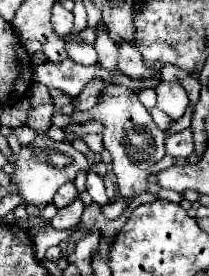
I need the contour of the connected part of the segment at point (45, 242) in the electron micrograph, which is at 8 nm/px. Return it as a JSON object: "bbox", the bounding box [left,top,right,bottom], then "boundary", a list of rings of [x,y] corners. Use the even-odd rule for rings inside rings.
{"bbox":[34,226,78,260],"boundary":[[[52,226],[40,230],[40,232],[36,234],[36,238],[34,238],[36,258],[42,260],[42,258],[44,258],[44,252],[46,252],[50,246],[56,246],[56,244],[68,240],[76,230],[78,230],[78,226],[74,226],[72,230],[56,230],[56,228],[52,228]]]}

